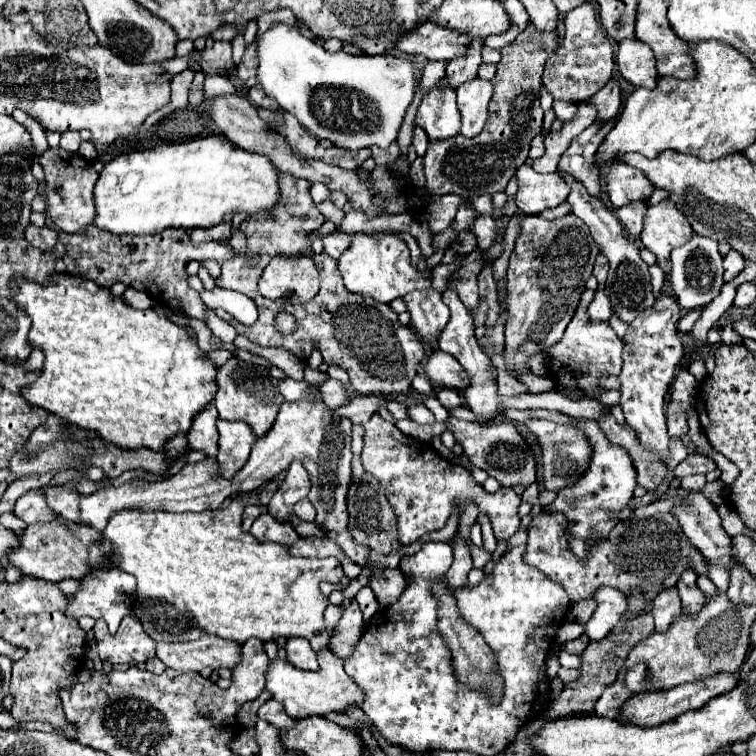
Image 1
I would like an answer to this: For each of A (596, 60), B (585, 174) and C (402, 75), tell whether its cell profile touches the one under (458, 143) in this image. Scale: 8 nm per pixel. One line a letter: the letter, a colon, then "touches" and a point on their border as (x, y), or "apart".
A: touches (544, 65)
B: apart
C: apart

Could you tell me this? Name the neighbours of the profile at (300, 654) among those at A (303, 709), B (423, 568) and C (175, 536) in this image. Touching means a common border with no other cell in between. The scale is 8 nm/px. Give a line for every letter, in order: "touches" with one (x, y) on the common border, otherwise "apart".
A: touches (303, 669)
B: apart
C: touches (307, 640)

